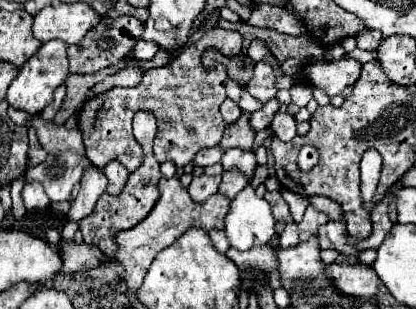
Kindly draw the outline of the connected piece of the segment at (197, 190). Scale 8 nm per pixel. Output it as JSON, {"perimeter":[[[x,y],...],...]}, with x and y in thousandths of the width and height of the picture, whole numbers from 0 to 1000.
{"perimeter":[[[478,566],[464,579],[464,592],[454,599],[454,631],[469,644],[469,650],[493,650],[498,638],[507,638],[522,612],[526,612],[526,592],[531,592],[531,566],[517,566],[517,573],[502,573],[502,566]]]}

